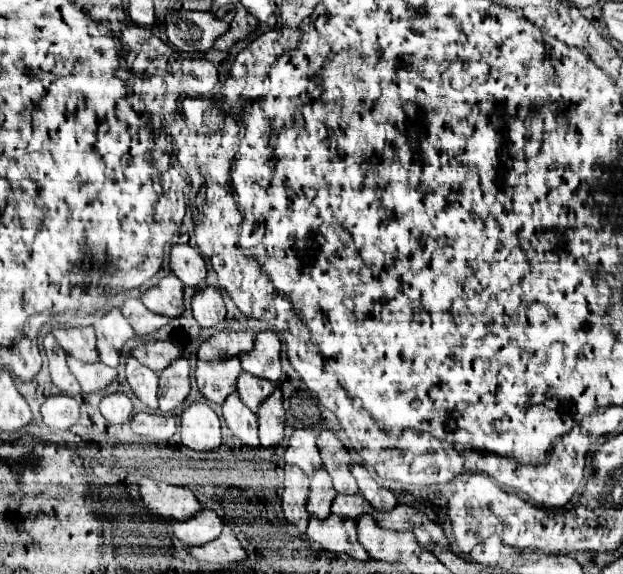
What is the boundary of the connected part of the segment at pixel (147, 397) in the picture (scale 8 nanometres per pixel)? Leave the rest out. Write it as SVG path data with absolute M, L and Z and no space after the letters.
M130 357L126 363L126 375L134 395L146 407L156 411L158 409L158 375L152 373L148 367L140 365L134 357Z

